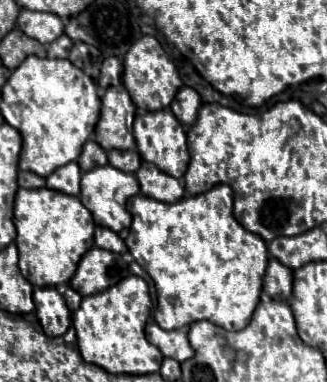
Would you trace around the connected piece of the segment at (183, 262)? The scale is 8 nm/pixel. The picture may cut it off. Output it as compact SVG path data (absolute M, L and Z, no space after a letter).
M214 185L206 193L184 197L176 203L162 203L146 195L136 195L128 201L132 225L130 235L126 237L126 247L156 285L158 307L154 319L162 329L180 329L200 319L206 319L226 331L238 331L248 325L254 307L260 301L268 249L260 235L246 231L234 219L232 201L230 185Z

